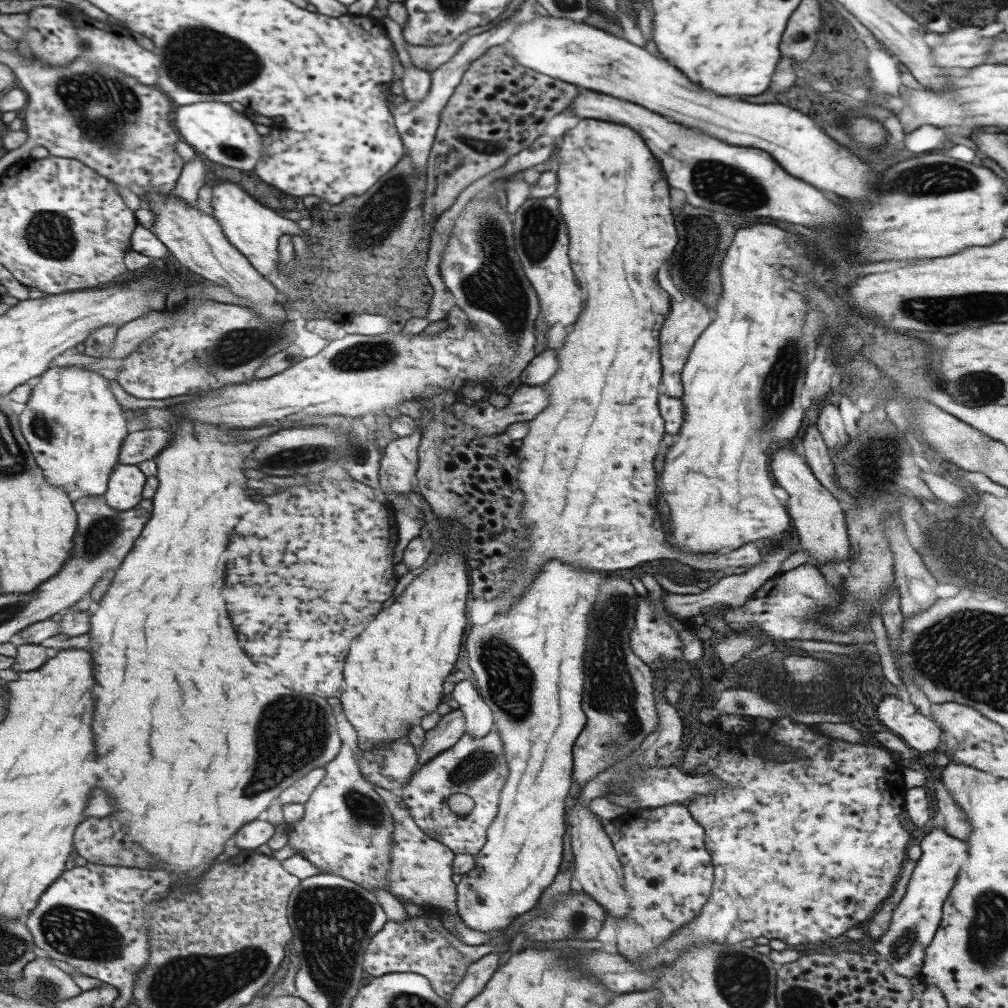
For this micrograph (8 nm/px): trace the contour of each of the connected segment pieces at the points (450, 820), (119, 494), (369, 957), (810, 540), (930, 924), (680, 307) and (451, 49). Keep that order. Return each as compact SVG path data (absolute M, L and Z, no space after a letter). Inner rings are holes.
M498 729L489 732L484 738L464 734L454 747L417 768L409 786L404 786L399 792L414 823L426 835L446 845L454 854L475 856L488 842L488 830L499 814L501 792L510 776L504 743ZM456 792L470 796L474 803L474 810L470 814L458 816L450 812L448 798Z
M120 464L110 479L109 492L105 496L114 508L127 511L142 504L148 483L149 475L140 465Z
M420 913L402 922L390 920L378 931L369 946L366 947L364 965L366 972L379 977L393 972L415 972L426 976L433 984L438 996L450 1000L454 990L457 990L462 979L465 978L470 964L470 957L460 954L456 948L450 946L450 942L436 932L428 922L432 915Z
M783 445L778 448L778 456L774 456L774 474L778 484L788 492L788 508L790 516L794 520L794 530L798 534L800 546L810 554L810 565L818 567L818 564L829 564L846 561L850 556L850 540L846 532L846 520L844 510L840 508L840 502L818 480L814 472L800 460L796 452L790 450L792 445Z
M936 825L932 828L919 845L922 855L916 861L904 898L892 913L890 928L880 939L875 939L874 943L874 950L894 968L894 972L910 979L921 975L924 955L926 955L924 949L930 945L936 934L938 922L942 921L942 906L948 896L946 890L954 886L958 868L968 858L968 846L962 840L950 836L942 826Z
M684 296L681 302L672 300L673 310L670 316L662 323L659 334L660 362L662 362L662 384L664 393L672 398L681 398L685 394L683 384L683 372L685 364L689 362L689 356L698 337L704 332L704 328L712 322L710 314L703 302L694 300L692 296Z
M474 27L465 34L462 34L454 41L438 46L426 46L426 45L412 45L406 42L406 50L410 54L410 58L416 67L425 69L425 72L432 72L436 70L442 63L451 59L456 54L456 51L460 49L460 46L470 38L470 36L476 36L476 34L482 34L486 30L486 27Z

